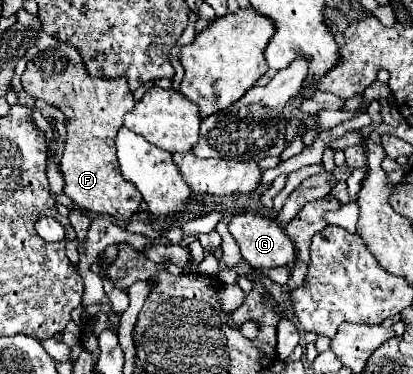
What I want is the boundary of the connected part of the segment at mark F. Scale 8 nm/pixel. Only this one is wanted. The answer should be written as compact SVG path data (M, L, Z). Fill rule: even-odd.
M59 43L51 49L39 51L33 61L27 63L21 75L23 89L41 99L65 115L65 149L59 159L65 177L65 195L75 201L75 205L89 213L111 215L117 221L127 221L139 211L141 195L127 183L119 171L115 155L115 135L123 127L123 117L133 109L135 101L127 87L127 79L95 79L87 75L85 63L81 61L75 47ZM85 91L85 95L83 95Z

